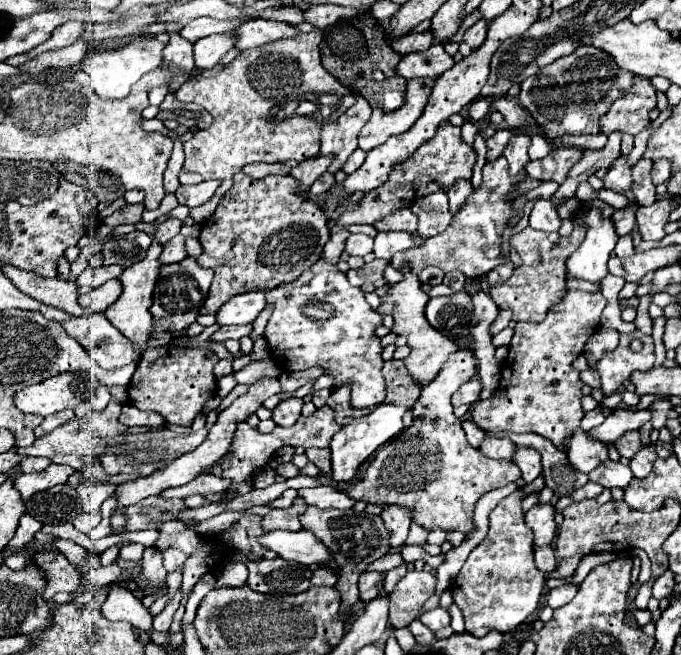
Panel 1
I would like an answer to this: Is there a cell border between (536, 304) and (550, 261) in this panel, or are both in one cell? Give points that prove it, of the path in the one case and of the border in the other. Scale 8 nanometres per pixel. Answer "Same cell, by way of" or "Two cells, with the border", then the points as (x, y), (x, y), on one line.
Same cell, by way of (542, 283)

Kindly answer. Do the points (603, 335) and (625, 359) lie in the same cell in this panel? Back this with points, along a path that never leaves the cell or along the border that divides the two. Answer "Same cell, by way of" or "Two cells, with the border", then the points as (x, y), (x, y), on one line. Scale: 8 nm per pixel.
Two cells, with the border (598, 371), (597, 363), (599, 363), (599, 360), (619, 345), (620, 333)

